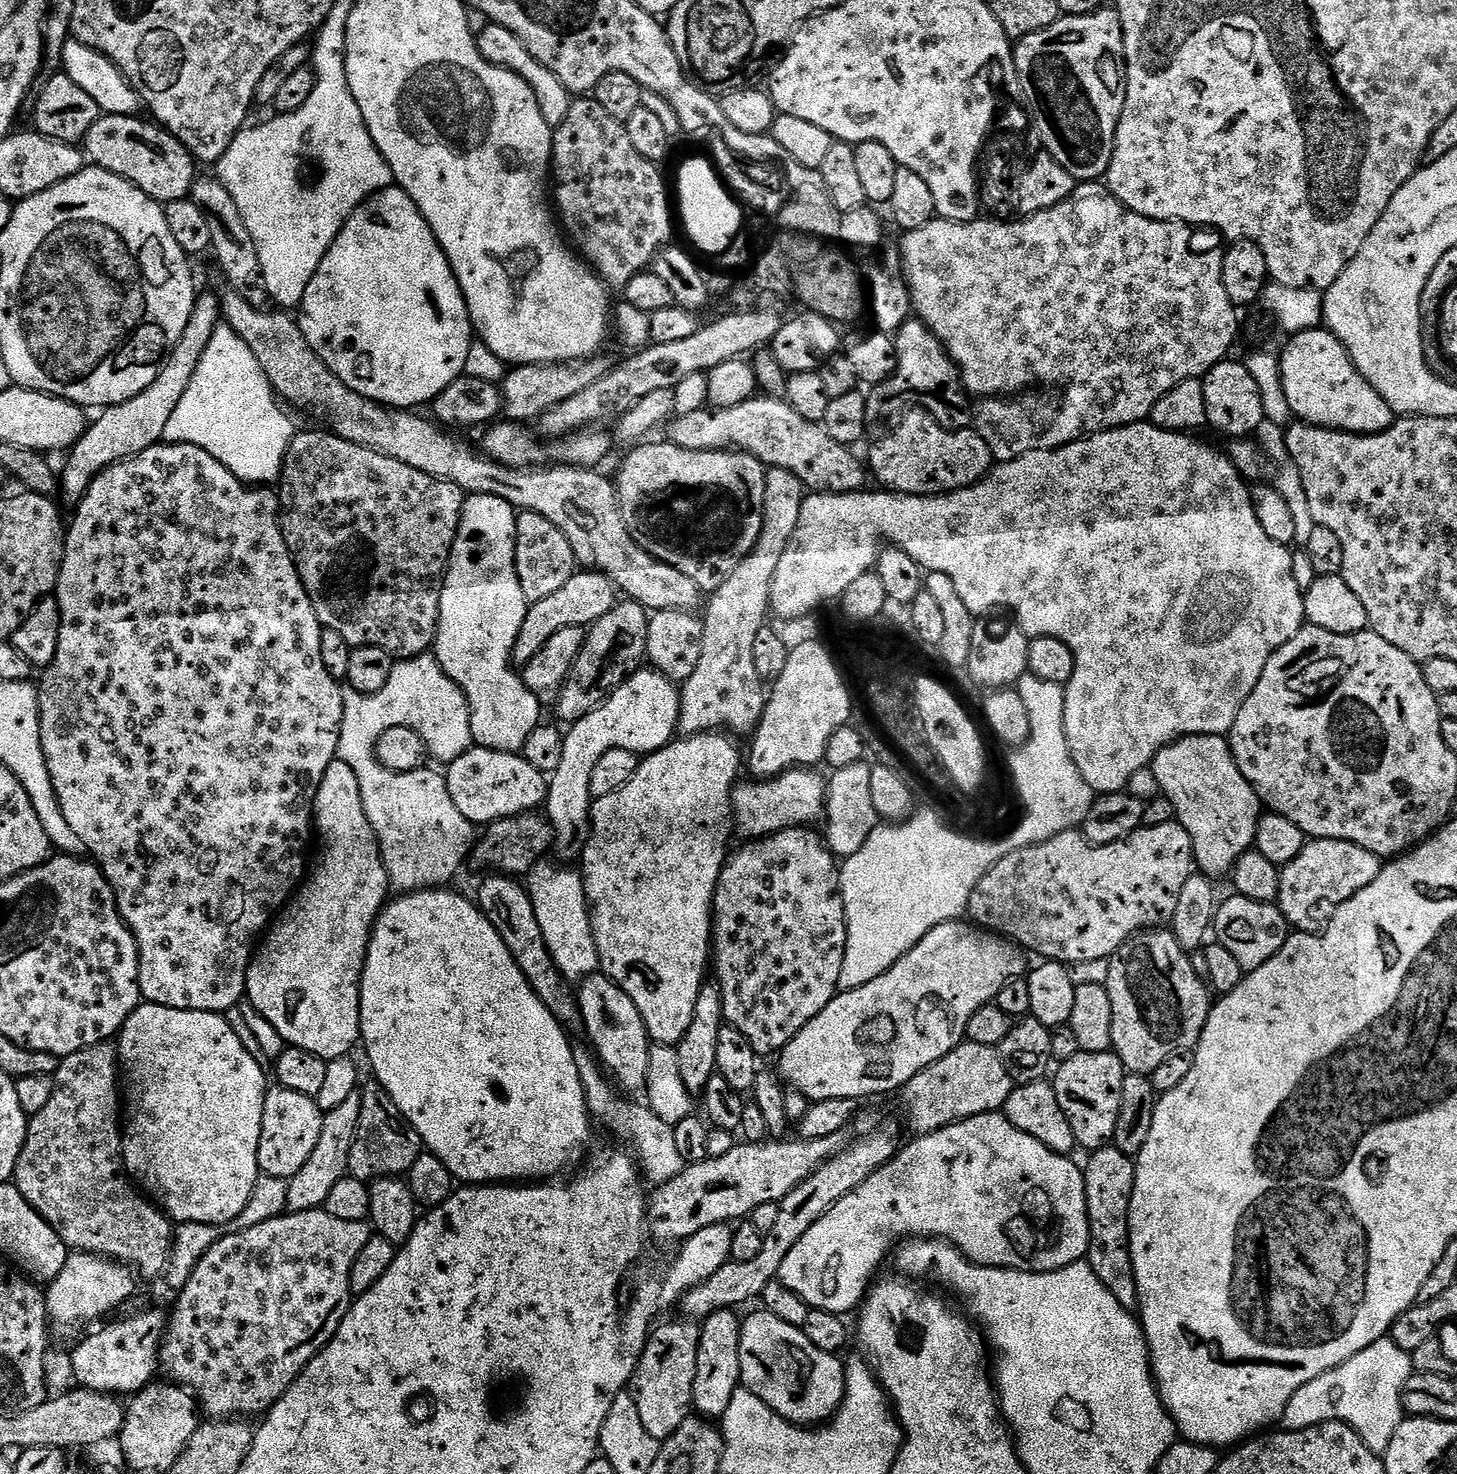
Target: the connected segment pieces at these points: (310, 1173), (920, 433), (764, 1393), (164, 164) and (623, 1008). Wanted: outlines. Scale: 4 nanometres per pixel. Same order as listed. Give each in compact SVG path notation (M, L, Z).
M359 1095L346 1098L342 1106L334 1106L334 1110L324 1113L322 1134L318 1134L318 1146L314 1146L314 1154L310 1154L306 1166L298 1170L288 1181L286 1202L288 1212L309 1212L315 1208L323 1209L330 1190L343 1176L348 1175L350 1162L350 1146L354 1146L354 1134L358 1130L358 1114L362 1114Z
M909 410L895 425L896 428L885 440L880 440L872 448L872 453L866 456L866 464L876 475L881 489L894 492L902 496L943 496L946 492L957 492L960 488L968 488L983 480L994 467L994 457L990 446L983 440L979 432L965 430L952 432L941 426L932 418L927 410Z
M757 1310L753 1316L744 1316L740 1326L740 1382L748 1388L770 1410L774 1410L782 1418L786 1418L793 1426L819 1426L835 1416L844 1401L846 1378L845 1361L839 1355L823 1352L806 1338L803 1328L790 1326L790 1322L782 1322L782 1318L774 1318L774 1314Z
M101 115L99 120L90 126L90 130L84 135L82 151L95 167L106 170L110 174L118 174L126 182L138 186L142 194L146 194L151 200L157 200L162 206L175 200L189 199L192 183L198 179L198 161L183 142L174 134L151 119L140 120L139 115L135 116L110 116Z
M603 974L588 976L583 980L578 988L578 999L580 1012L584 1015L583 1031L588 1032L589 1038L592 1039L590 1044L599 1063L607 1069L611 1079L621 1089L643 1089L647 1082L651 1047L648 1031L642 1022L642 1014L638 1014L638 1006L634 1006L631 998Z

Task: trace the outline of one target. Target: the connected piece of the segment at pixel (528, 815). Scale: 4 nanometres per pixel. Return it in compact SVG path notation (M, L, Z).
M539 811L524 812L521 816L495 820L487 825L473 847L470 860L473 865L476 863L480 868L488 868L484 870L513 878L524 878L547 857L544 855L548 851L553 851L555 838L556 832L547 815Z

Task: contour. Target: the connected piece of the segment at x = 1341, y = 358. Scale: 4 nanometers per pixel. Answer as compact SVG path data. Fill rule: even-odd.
M1321 326L1314 330L1306 330L1302 334L1291 337L1287 341L1284 353L1279 353L1280 377L1282 390L1286 390L1286 400L1290 402L1290 410L1297 421L1313 424L1319 428L1329 428L1339 432L1356 432L1360 436L1376 436L1385 432L1394 422L1394 413L1382 394L1362 378L1362 374L1354 366L1347 350L1334 338L1334 334Z

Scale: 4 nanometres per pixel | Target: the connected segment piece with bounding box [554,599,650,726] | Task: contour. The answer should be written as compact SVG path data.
M625 599L617 603L610 610L610 614L598 618L598 622L587 629L584 645L568 671L568 679L565 680L560 697L554 705L557 721L565 720L565 725L568 726L578 723L586 718L586 714L604 703L612 691L621 688L635 672L641 671L642 661L648 654L646 634L649 619L649 609L637 604L635 600Z

